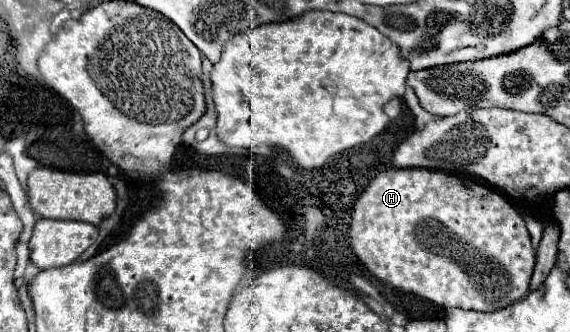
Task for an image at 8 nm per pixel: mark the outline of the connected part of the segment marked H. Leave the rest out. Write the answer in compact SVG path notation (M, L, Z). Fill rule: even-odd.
M430 169L378 173L354 203L350 247L380 281L440 307L482 313L526 297L536 263L522 214L500 191Z

